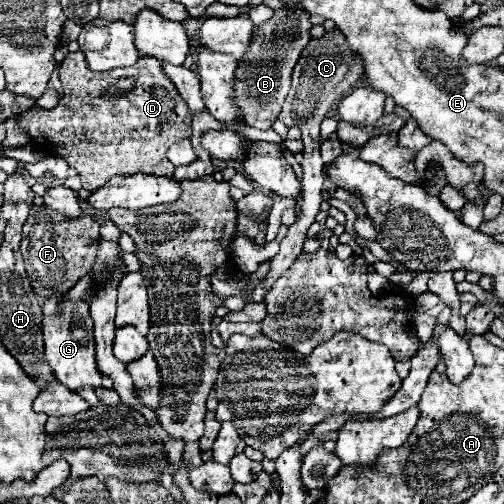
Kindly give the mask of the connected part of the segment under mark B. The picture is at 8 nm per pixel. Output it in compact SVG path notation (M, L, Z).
M279 9L265 25L261 25L251 39L251 45L247 49L247 57L243 61L239 61L239 69L237 69L237 81L235 81L235 103L241 107L243 111L243 119L247 121L249 127L257 127L257 129L271 129L271 123L277 119L283 99L291 87L291 71L303 51L303 47L309 43L311 35L311 21L309 15L303 9Z

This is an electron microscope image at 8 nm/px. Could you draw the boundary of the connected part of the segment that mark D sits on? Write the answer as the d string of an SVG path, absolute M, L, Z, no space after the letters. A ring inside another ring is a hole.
M83 51L69 53L59 65L59 79L63 85L63 97L59 105L51 111L47 109L29 109L21 115L21 127L31 139L45 149L47 153L63 157L69 167L81 175L83 189L95 191L103 187L109 179L117 175L145 173L147 175L172 177L175 166L166 158L166 152L173 143L191 137L191 113L183 105L183 97L163 73L155 57L141 57L135 65L127 69L111 69L107 73L95 73L87 69Z

